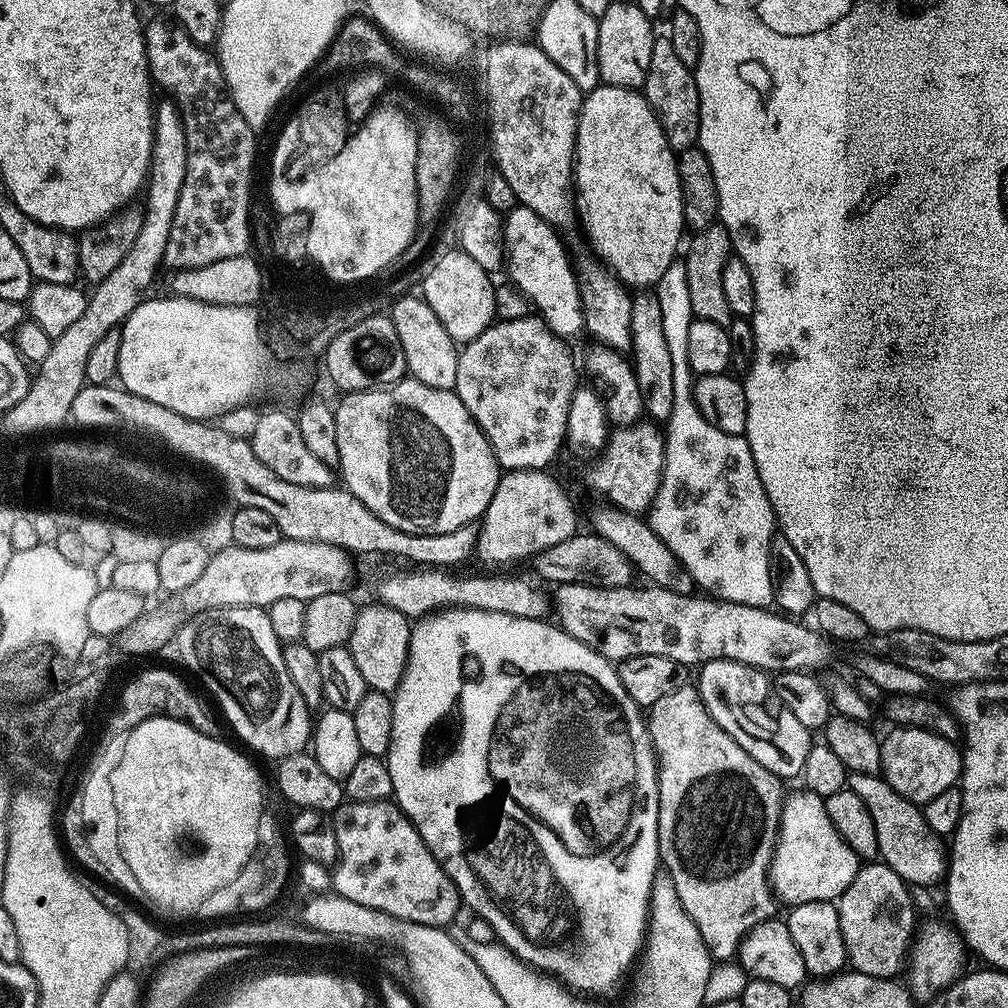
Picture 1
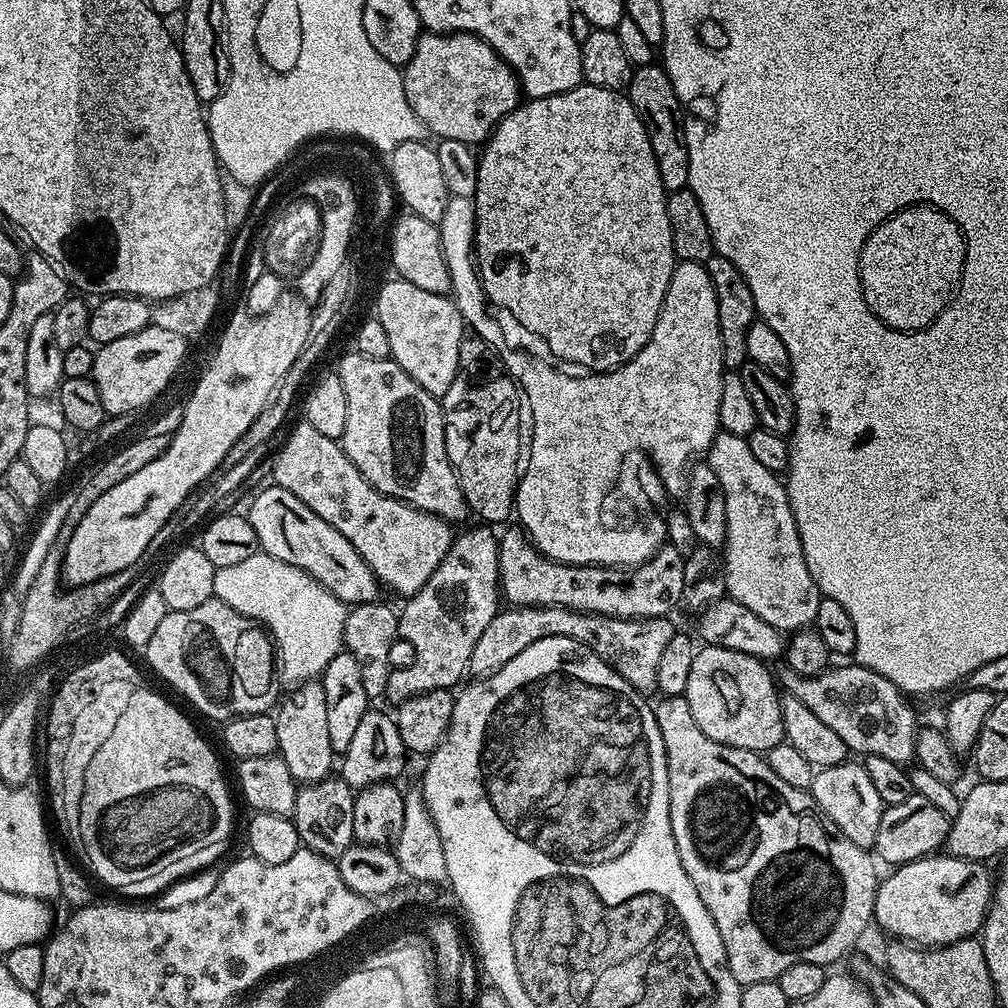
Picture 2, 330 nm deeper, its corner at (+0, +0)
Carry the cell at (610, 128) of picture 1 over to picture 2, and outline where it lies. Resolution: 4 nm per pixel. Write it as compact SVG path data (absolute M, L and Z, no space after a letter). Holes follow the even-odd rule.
M581 82L574 90L566 90L562 94L537 100L525 99L517 104L513 112L506 114L496 123L482 151L484 153L480 152L477 159L477 188L474 195L474 255L489 305L497 309L505 308L516 316L522 327L529 328L536 336L541 336L554 355L561 356L572 364L581 364L584 367L581 369L595 373L610 372L614 368L622 367L626 361L634 359L646 346L658 322L658 314L662 310L666 290L670 286L672 270L678 261L672 249L670 218L666 214L668 193L664 191L662 178L658 174L658 162L654 158L646 126L634 110L632 101L627 95L587 82Z

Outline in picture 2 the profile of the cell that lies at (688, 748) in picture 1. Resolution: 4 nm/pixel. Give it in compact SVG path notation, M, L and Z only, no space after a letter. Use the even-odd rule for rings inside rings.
M665 696L657 701L654 711L666 750L670 826L675 848L680 865L694 882L694 890L698 890L698 898L702 898L706 910L710 910L710 918L714 918L718 926L718 934L722 934L730 974L734 974L741 986L747 986L767 980L779 981L782 970L786 970L786 966L794 966L794 962L831 966L835 960L842 959L859 942L868 923L870 926L874 920L878 877L873 853L854 846L850 838L843 836L816 804L811 791L782 782L782 778L770 770L767 759L761 753L726 746L702 734L698 722L694 722L694 714L690 714L686 697ZM716 780L732 780L732 784L740 784L740 788L752 796L756 812L760 812L760 816L756 816L756 824L760 824L760 848L756 848L752 864L748 864L748 868L740 868L740 872L716 872L716 868L708 868L708 864L700 864L700 856L696 856L696 848L692 848L692 840L688 840L688 804L692 804L692 796L696 796L704 784L716 784Z

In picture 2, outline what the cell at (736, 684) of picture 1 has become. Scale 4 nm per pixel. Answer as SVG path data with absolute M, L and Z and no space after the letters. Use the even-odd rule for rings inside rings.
M701 647L694 658L694 666L690 666L690 682L686 682L683 696L688 699L690 714L694 714L694 722L698 722L702 734L714 738L714 742L761 754L766 754L774 746L785 743L784 719L780 709L782 696L778 691L777 677L773 673L771 676L768 668L769 665L765 661L750 654L738 654L738 650Z

